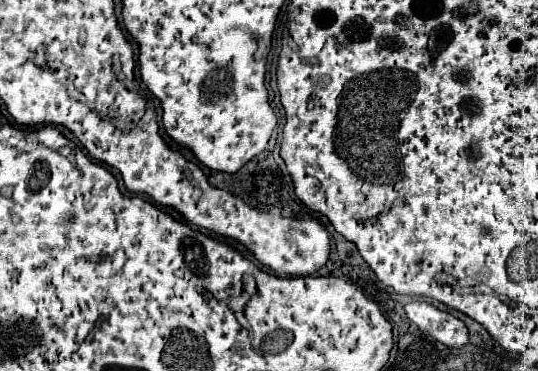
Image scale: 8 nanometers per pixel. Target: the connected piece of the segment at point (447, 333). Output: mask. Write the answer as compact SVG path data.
M412 300L406 304L406 316L428 336L436 338L438 342L452 346L452 348L462 348L468 342L468 328L466 324L452 316L450 312L438 310L428 302L422 300Z

